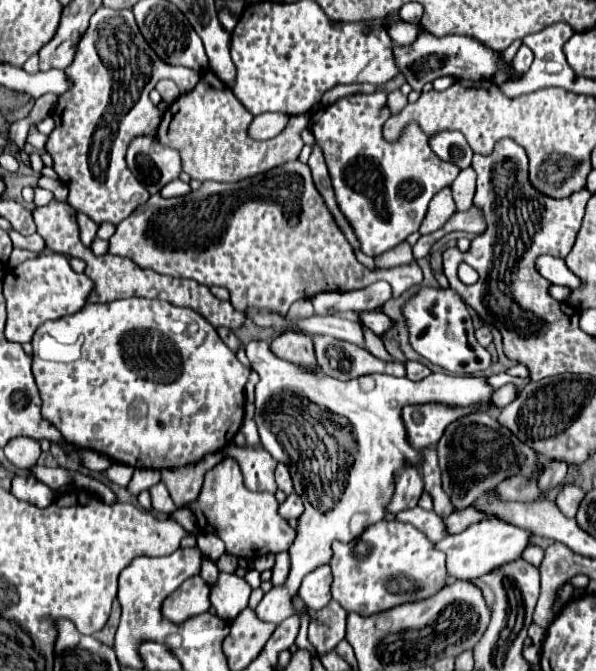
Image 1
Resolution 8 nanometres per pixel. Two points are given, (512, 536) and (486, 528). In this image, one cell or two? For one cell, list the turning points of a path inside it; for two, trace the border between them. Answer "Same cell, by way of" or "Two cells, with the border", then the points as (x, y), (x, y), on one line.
Same cell, by way of (505, 545)

